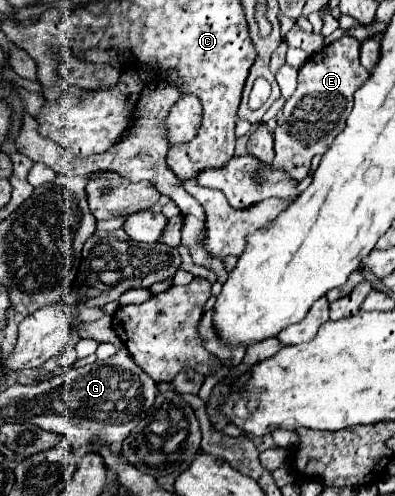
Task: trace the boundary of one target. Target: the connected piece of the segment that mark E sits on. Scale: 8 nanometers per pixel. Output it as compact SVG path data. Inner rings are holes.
M343 36L319 52L319 58L309 58L299 70L299 86L275 116L275 160L273 168L287 172L301 182L309 174L315 154L325 154L335 136L345 128L347 116L353 110L353 94L365 84L369 72L359 62L361 42L353 36Z

